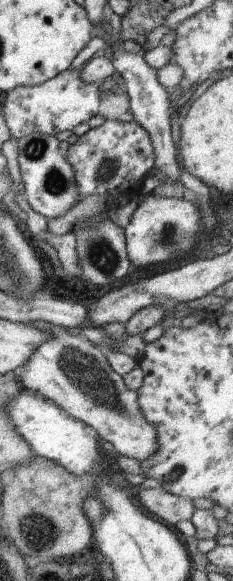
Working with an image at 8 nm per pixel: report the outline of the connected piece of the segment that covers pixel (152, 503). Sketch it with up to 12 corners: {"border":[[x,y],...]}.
{"border":[[161,487],[141,489],[138,504],[165,526],[189,520],[192,499]]}

